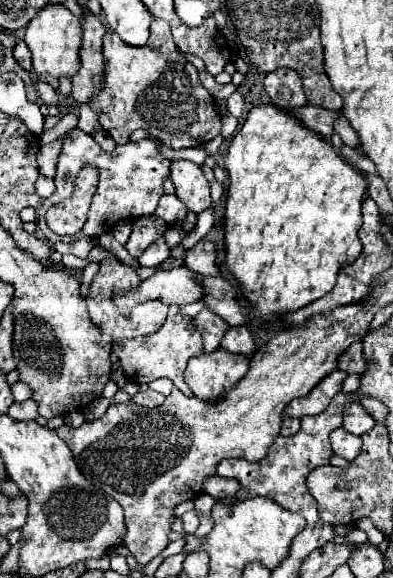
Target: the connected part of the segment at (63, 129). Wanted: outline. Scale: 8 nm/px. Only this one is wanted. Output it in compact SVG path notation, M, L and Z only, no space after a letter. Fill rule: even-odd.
M67 113L67 115L63 115L61 121L59 121L53 129L43 131L41 141L43 141L43 143L51 143L51 141L55 141L55 139L61 139L67 131L71 131L71 129L77 127L77 119L79 119L79 117L77 117L75 113Z

